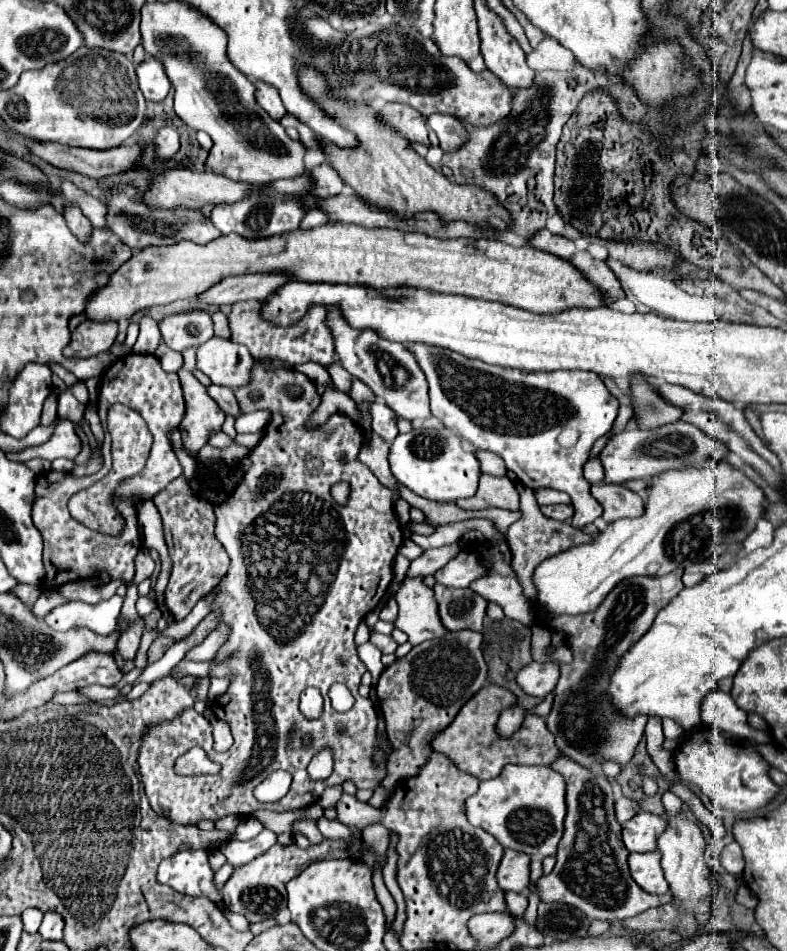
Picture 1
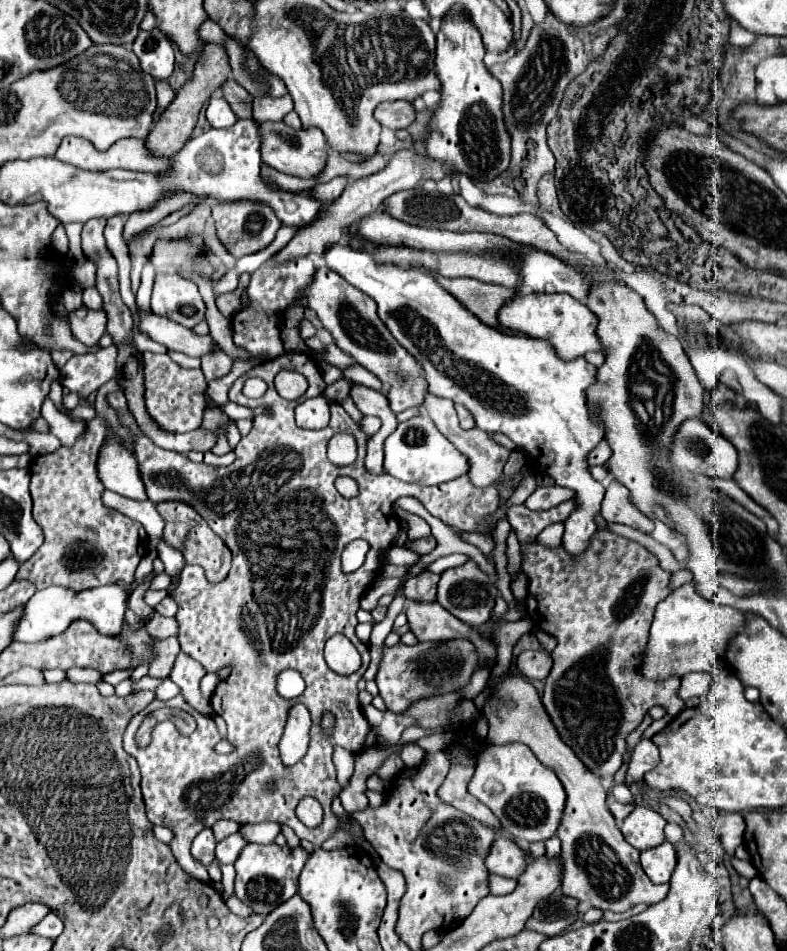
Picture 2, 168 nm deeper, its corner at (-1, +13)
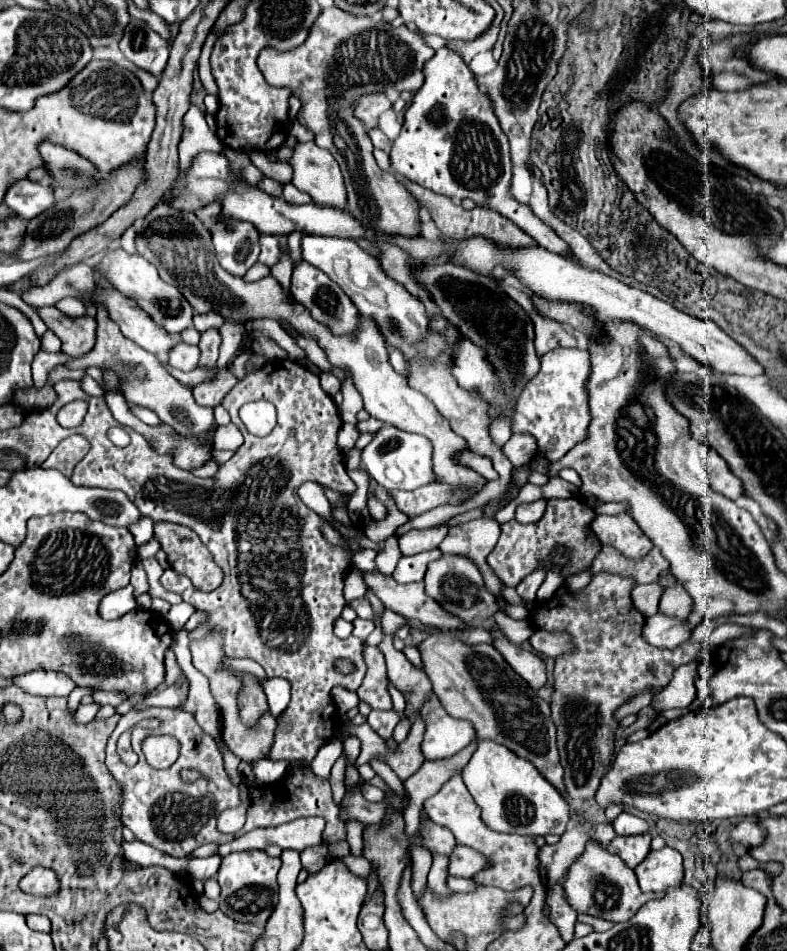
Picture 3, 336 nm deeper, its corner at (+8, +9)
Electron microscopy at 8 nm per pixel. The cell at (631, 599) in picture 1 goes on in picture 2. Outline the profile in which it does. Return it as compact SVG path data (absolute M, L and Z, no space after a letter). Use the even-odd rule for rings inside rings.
M596 531L590 541L590 549L586 549L586 553L578 559L566 555L562 545L546 549L540 543L534 543L526 549L526 557L522 557L522 571L528 577L526 609L532 623L536 629L540 627L558 641L552 651L554 667L546 679L542 695L544 707L550 711L562 741L576 753L576 757L596 777L604 781L612 779L622 767L628 733L642 723L652 705L666 707L670 717L676 717L686 707L684 701L678 699L678 677L652 681L640 673L654 609L670 593L670 573L660 569L658 559L640 543L628 541L612 531Z

